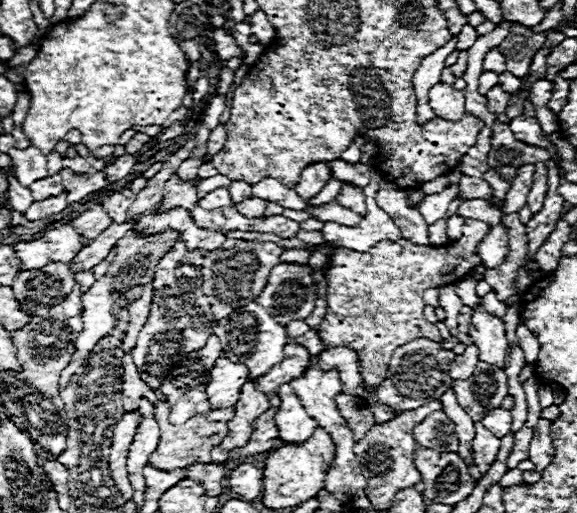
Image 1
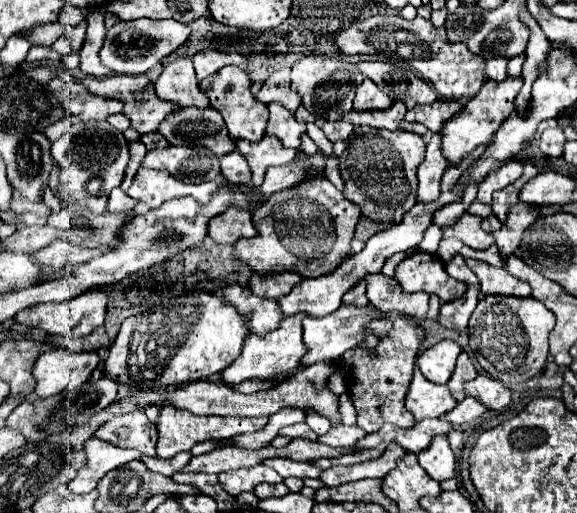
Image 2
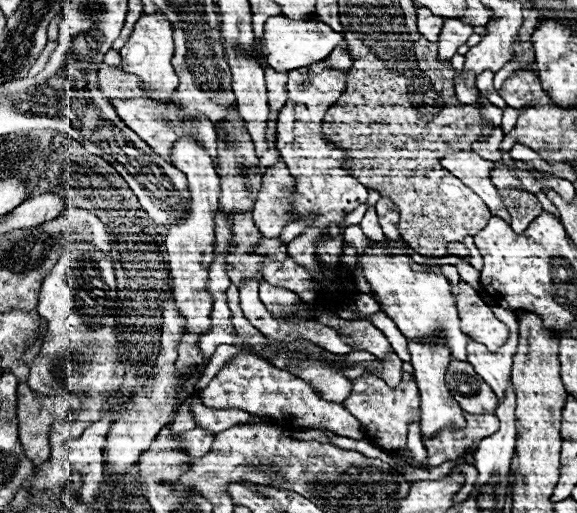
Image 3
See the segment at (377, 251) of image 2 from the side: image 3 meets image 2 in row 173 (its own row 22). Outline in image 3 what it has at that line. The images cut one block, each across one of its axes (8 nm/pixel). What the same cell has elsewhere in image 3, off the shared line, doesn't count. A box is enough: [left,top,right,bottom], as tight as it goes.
[438,20,474,60]

